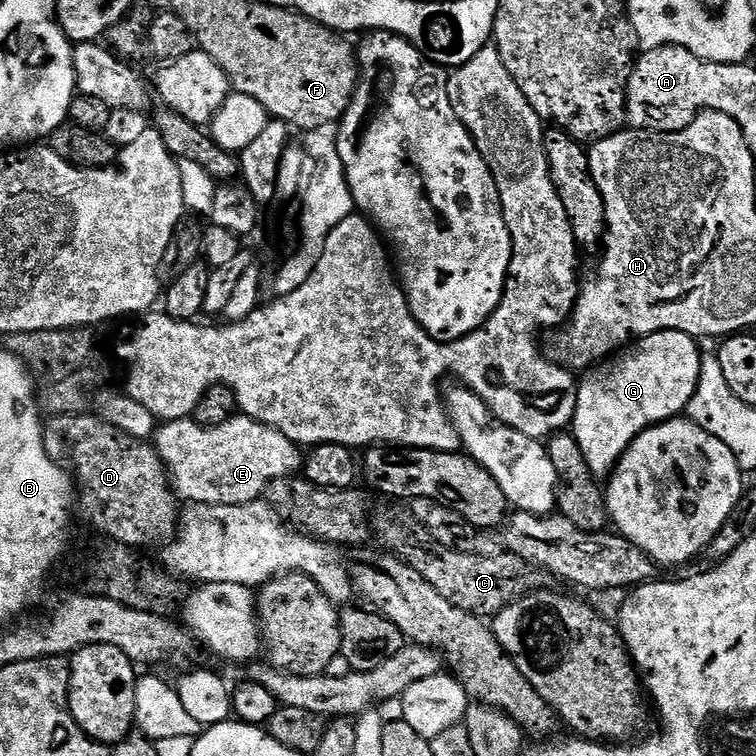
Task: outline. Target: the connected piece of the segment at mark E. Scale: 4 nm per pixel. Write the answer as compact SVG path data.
M237 414L222 422L222 426L213 428L203 428L194 418L169 420L157 427L154 447L164 459L164 467L177 497L192 504L249 504L267 493L268 484L274 482L274 478L291 476L302 468L302 452L293 440L286 438L286 434L277 428L243 414Z

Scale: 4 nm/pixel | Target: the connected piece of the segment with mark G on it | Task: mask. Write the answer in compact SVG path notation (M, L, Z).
M674 330L655 332L640 337L623 350L599 361L579 377L570 435L578 442L582 458L586 466L590 466L593 476L607 477L620 460L620 455L630 446L630 442L638 438L638 434L642 434L656 424L677 419L687 409L690 398L694 398L694 390L698 386L700 377L702 349L696 344L699 343L684 332Z

